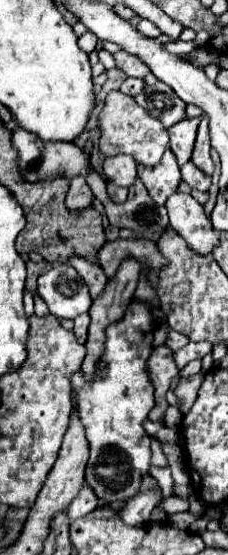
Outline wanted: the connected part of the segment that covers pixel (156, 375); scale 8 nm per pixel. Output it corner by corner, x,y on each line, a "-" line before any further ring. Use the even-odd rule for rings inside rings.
159,345
153,349
151,357
149,357
149,373
151,373
151,381
155,385
155,407
149,413
151,421
163,421
163,415
169,407
165,393
169,391
169,385
173,381
173,377
179,375
179,367
175,365
173,359
173,349
167,345

